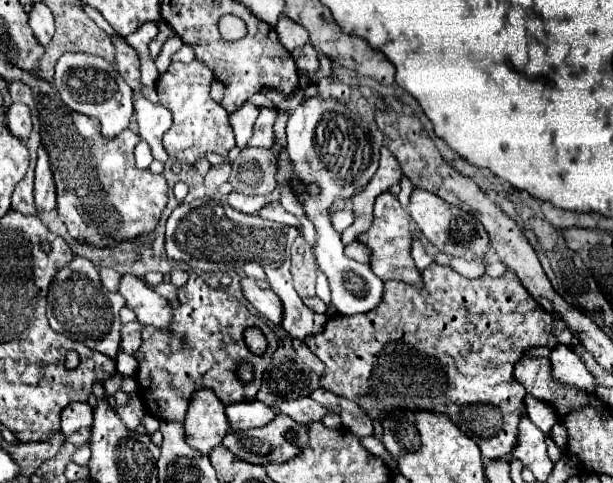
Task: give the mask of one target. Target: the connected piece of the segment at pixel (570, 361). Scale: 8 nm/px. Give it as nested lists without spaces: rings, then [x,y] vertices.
[[[569,345],[553,347],[549,359],[553,365],[553,379],[555,381],[565,383],[565,385],[573,385],[573,387],[581,389],[583,393],[593,393],[595,379],[585,369],[583,361],[573,353],[573,349]]]

